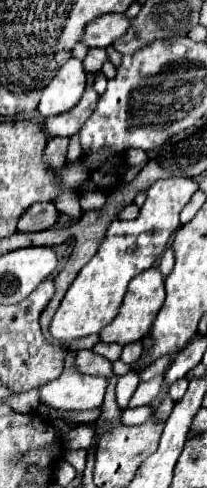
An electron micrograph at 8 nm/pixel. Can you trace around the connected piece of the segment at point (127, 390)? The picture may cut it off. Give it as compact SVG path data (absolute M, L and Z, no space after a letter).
M130 370L128 374L124 374L124 376L118 378L118 384L116 384L116 400L118 400L118 406L122 410L128 406L128 400L134 394L136 388L138 388L138 374L134 370Z

